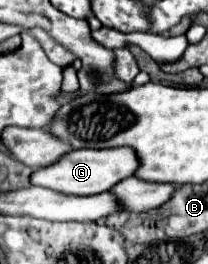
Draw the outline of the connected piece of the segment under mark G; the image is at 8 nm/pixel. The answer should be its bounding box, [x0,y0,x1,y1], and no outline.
[31,147,137,195]

